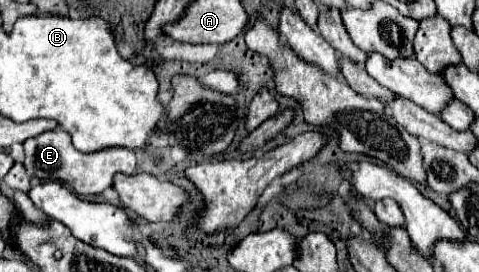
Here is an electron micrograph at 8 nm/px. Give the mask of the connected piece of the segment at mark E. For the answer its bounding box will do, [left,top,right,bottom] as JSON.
[23,128,137,194]

